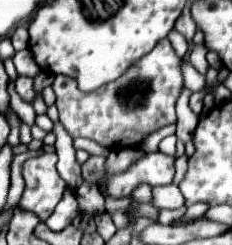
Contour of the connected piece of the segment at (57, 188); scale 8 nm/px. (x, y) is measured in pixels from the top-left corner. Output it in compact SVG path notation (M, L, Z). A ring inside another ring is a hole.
M45 153L41 157L25 161L23 165L25 191L19 199L19 207L37 213L41 221L53 213L65 189L65 181L59 177L55 165L57 153Z

